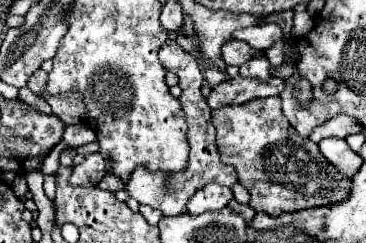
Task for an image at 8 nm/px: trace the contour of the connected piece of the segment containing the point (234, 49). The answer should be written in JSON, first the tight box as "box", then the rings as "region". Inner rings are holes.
{"box":[222,40,254,66],"region":[[[230,40],[230,42],[226,42],[224,46],[222,46],[222,60],[230,66],[230,64],[234,64],[234,66],[240,66],[240,64],[244,64],[244,60],[248,60],[248,56],[254,56],[254,48],[250,48],[248,44],[244,44],[244,42],[238,42],[238,40]]]}

